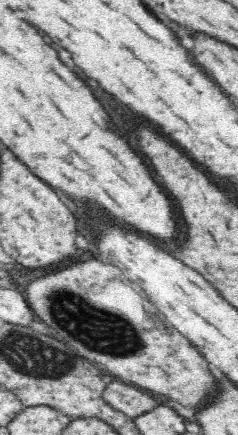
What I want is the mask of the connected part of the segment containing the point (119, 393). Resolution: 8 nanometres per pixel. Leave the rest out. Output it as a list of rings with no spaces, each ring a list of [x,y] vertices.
[[[117,379],[106,385],[103,398],[112,408],[130,418],[142,416],[160,404],[147,390],[122,384]]]

